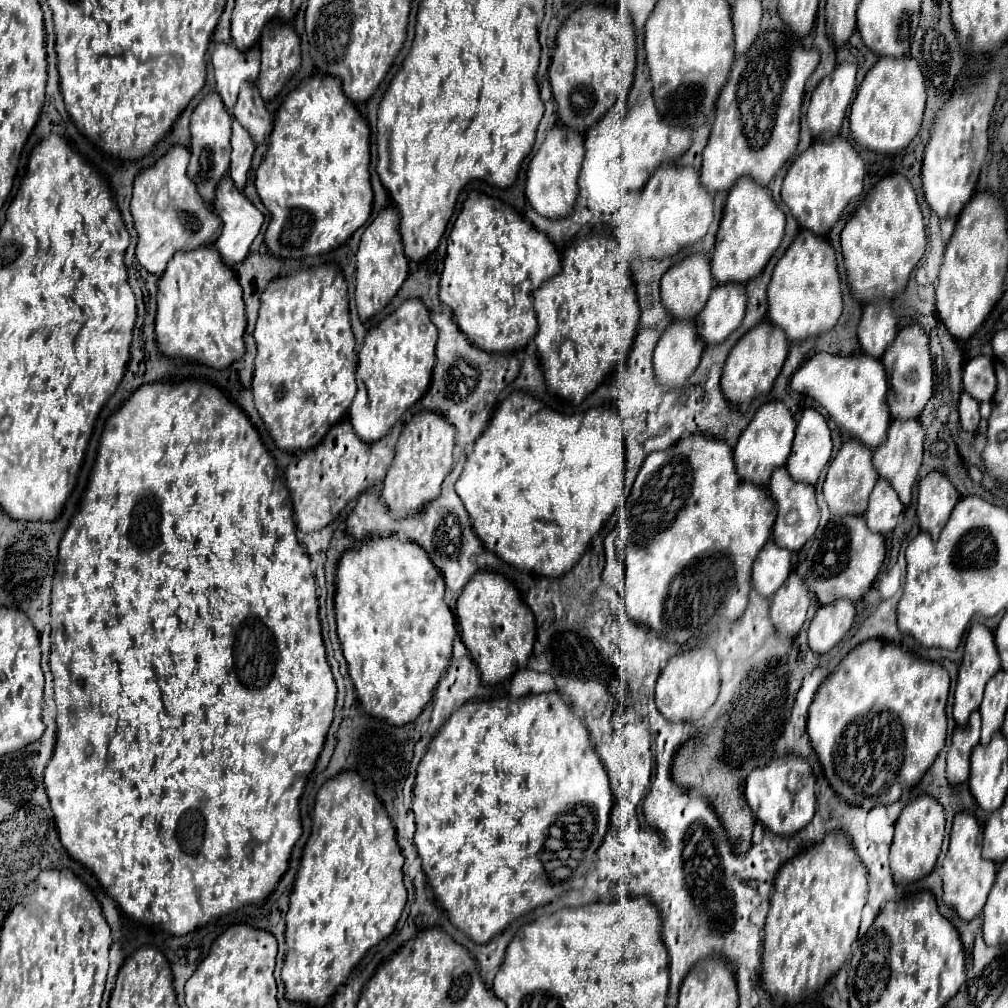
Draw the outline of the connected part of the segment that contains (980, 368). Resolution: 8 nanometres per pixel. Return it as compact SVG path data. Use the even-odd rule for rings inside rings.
M976 357L964 367L964 391L976 401L990 401L996 391L996 373L992 357Z

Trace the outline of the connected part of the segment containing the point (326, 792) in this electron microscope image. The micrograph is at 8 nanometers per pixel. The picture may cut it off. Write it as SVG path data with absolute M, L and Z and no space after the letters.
M354 771L328 779L316 795L312 833L302 853L302 863L290 895L290 909L286 913L288 951L282 967L282 981L288 1001L324 1007L336 989L346 983L364 953L394 931L406 905L402 863L404 857L396 843L394 825L374 795L372 783L362 781Z

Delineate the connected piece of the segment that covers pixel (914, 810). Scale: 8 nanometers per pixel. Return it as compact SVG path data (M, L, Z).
M920 795L912 799L900 813L896 821L896 833L890 847L890 869L896 883L912 883L926 877L940 855L944 841L944 809L930 795Z

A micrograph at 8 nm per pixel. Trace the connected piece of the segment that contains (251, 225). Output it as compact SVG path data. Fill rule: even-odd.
M224 177L222 183L218 185L216 199L214 199L214 211L222 219L222 233L220 233L220 237L216 241L216 249L218 249L220 257L222 257L222 261L228 267L234 267L234 265L242 263L248 257L250 245L256 239L256 235L260 233L260 227L264 223L264 215L244 197L244 193L240 193L234 187L230 177Z

